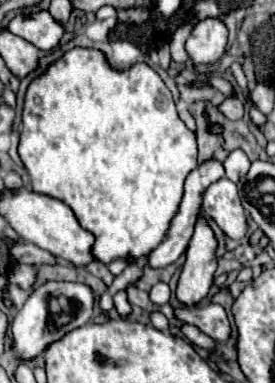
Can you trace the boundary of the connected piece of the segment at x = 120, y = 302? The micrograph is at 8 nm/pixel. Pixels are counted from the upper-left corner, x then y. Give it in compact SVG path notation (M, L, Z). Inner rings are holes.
M118 292L118 294L114 296L114 306L116 306L120 318L122 318L122 320L128 320L128 316L130 316L130 312L132 312L132 306L130 306L130 302L128 302L128 298L126 298L126 292Z

